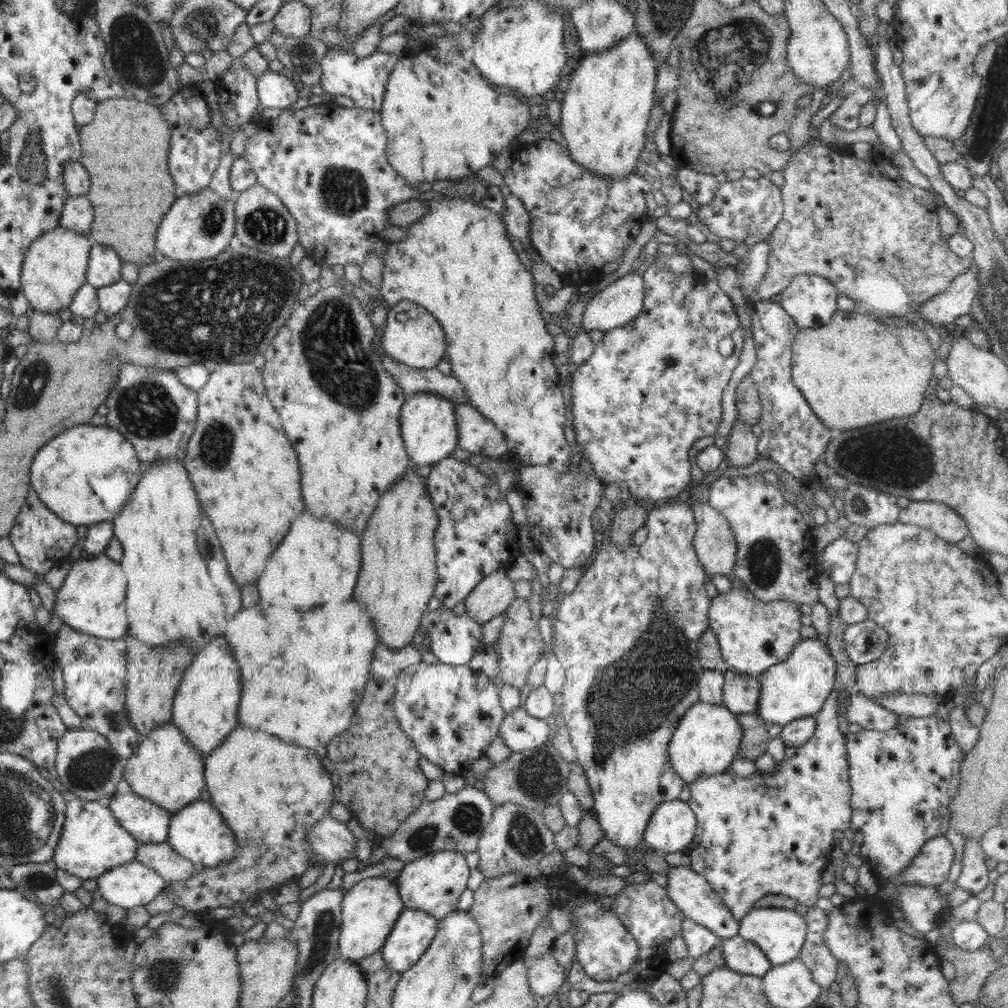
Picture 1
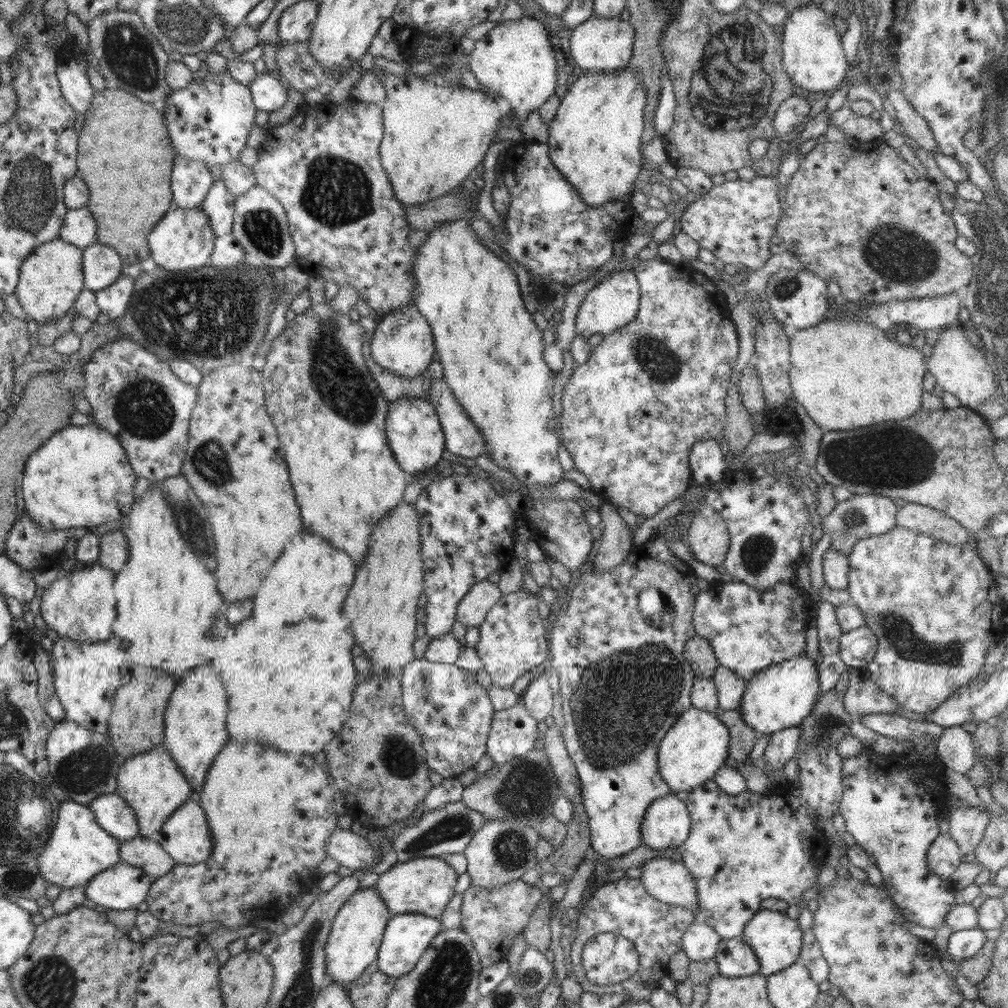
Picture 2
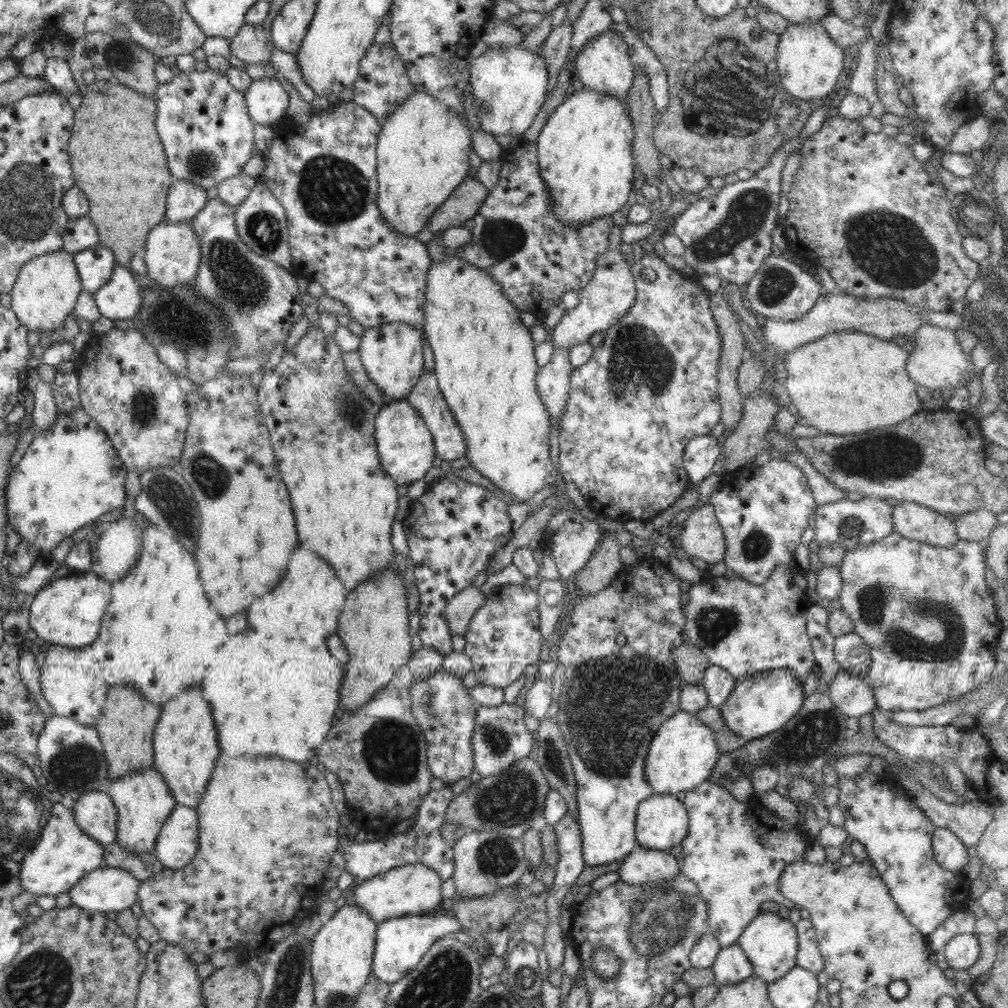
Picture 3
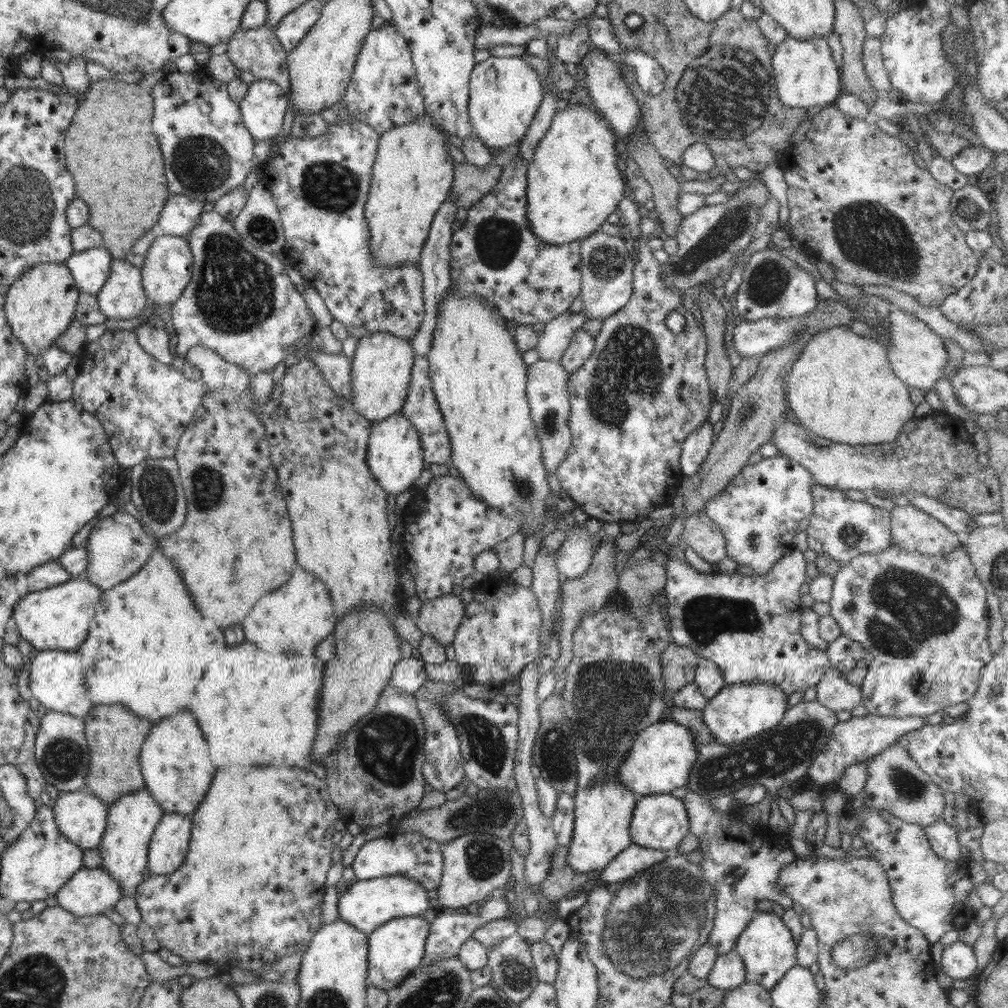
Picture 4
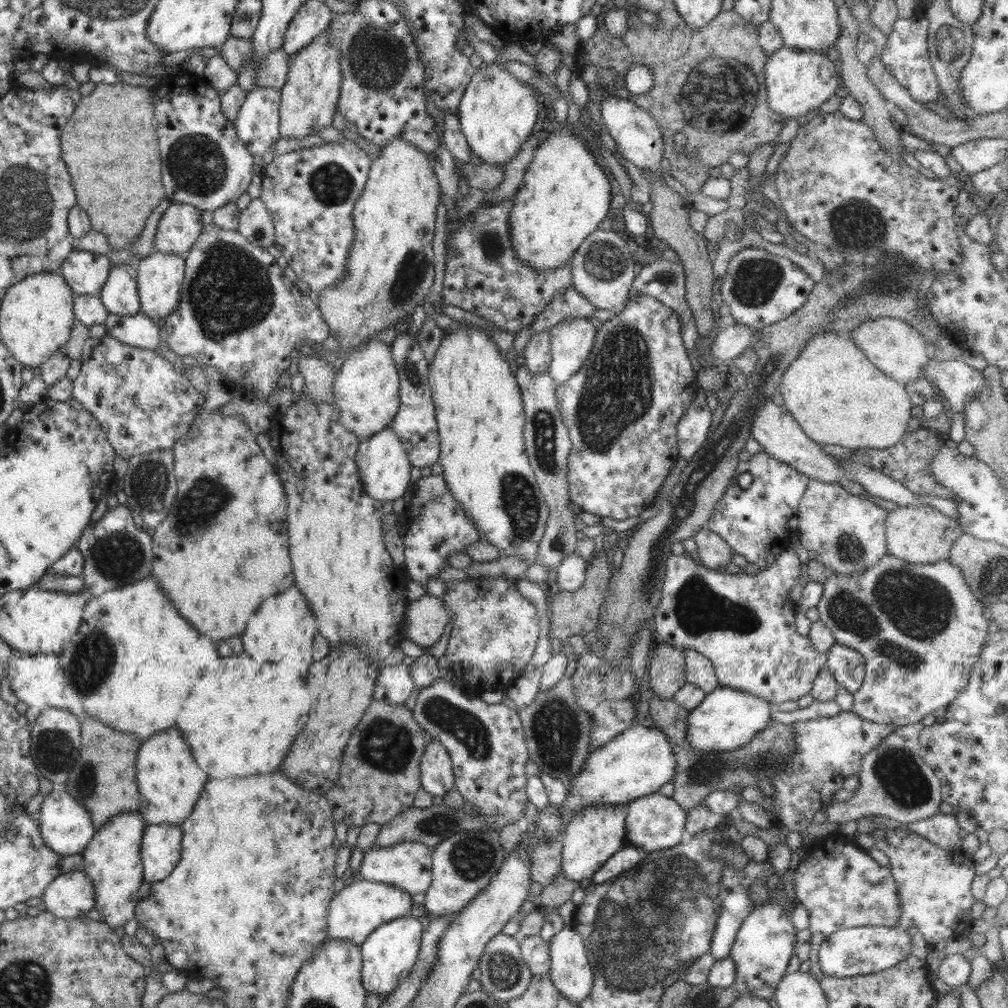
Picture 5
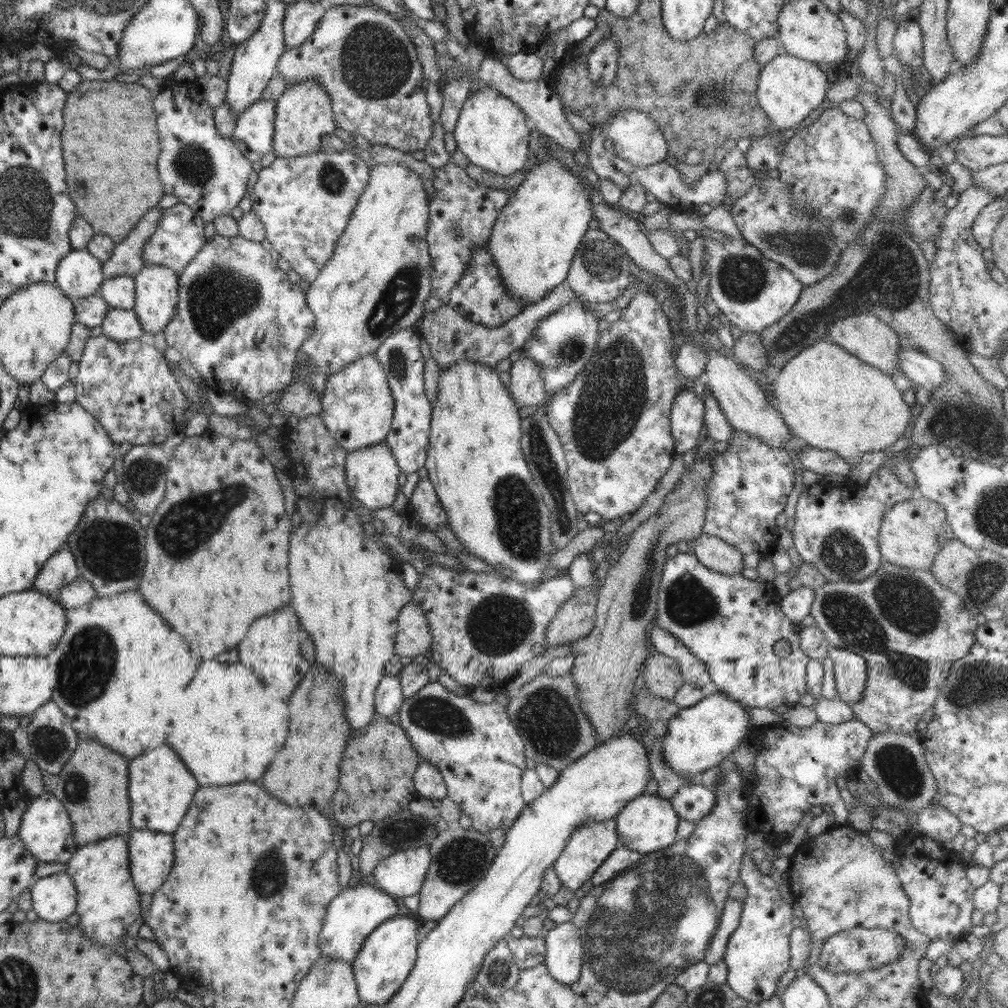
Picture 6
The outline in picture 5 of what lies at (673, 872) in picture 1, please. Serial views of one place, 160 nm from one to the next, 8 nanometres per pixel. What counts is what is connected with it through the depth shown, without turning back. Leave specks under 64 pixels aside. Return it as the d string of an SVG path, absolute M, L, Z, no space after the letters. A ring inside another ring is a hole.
M627 844L620 850L617 850L594 874L593 883L603 884L607 881L616 879L622 872L632 870L638 866L641 860L644 860L647 851Z

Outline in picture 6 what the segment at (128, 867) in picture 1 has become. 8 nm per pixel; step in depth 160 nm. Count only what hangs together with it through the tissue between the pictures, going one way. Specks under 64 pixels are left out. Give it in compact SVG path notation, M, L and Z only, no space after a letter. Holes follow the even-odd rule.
M65 872L37 880L32 884L30 892L34 912L46 922L64 921L75 913L76 887Z

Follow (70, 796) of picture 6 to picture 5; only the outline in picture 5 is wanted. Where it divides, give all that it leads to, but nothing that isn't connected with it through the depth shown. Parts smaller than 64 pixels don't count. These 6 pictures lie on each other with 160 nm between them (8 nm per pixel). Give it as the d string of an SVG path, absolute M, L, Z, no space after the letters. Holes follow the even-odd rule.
M84 714L81 722L80 763L69 772L65 791L90 813L96 829L109 822L113 816L134 812L141 803L136 782L135 762L141 742L130 735L106 726L101 720Z

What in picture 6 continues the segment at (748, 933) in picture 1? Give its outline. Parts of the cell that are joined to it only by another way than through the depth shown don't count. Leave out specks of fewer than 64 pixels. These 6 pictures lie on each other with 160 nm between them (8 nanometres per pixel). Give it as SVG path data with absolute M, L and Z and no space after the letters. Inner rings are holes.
M746 850L739 881L745 885L748 896L743 901L739 925L730 936L723 961L726 963L727 983L744 1000L759 1003L772 998L780 977L790 968L790 933L796 908L784 901L771 877L763 875Z

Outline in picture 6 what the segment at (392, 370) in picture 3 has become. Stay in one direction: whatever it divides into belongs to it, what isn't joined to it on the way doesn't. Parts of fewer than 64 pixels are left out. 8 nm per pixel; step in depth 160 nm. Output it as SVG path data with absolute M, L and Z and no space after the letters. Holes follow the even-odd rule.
M374 353L355 360L334 374L327 375L324 392L321 412L318 415L323 420L326 430L348 453L385 440L391 429L395 402L385 372Z

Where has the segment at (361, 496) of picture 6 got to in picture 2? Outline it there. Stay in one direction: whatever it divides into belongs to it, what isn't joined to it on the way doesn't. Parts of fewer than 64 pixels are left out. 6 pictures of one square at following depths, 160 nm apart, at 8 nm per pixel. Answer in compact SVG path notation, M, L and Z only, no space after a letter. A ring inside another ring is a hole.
M405 397L388 405L385 433L389 447L400 468L409 474L428 471L442 458L444 433L434 405L427 398Z

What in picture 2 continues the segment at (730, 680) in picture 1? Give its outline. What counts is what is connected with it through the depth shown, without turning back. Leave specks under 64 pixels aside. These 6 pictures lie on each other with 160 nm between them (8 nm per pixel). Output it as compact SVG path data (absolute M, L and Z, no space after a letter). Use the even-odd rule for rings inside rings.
M721 665L715 672L712 680L717 690L719 708L738 711L747 682Z

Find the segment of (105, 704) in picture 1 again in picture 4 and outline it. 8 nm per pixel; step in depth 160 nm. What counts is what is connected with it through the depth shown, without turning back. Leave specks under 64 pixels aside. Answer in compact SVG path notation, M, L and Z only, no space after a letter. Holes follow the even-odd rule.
M37 651L34 660L27 664L28 686L32 696L48 711L58 711L82 719L94 706L87 699L84 671L76 651Z

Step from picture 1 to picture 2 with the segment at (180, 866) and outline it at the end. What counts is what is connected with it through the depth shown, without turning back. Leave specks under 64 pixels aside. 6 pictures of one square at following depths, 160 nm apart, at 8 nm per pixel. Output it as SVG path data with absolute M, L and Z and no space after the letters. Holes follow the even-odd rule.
M134 837L119 844L120 863L140 868L152 878L168 874L176 865L175 860L161 847L161 844L144 837Z

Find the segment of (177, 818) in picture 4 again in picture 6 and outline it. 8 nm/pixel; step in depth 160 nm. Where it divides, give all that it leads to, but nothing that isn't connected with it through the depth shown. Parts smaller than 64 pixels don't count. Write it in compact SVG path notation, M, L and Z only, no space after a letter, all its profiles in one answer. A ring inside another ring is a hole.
M154 830L129 832L127 840L132 881L141 894L154 894L170 875L174 864L172 834Z

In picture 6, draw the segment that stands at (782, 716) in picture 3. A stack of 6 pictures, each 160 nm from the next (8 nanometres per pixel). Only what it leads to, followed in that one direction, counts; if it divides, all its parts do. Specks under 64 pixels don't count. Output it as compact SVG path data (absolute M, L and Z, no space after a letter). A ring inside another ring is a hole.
M723 691L705 696L694 706L681 708L668 721L666 738L662 742L663 756L668 766L678 776L695 779L708 768L720 764L728 755L734 754L752 727L747 708Z

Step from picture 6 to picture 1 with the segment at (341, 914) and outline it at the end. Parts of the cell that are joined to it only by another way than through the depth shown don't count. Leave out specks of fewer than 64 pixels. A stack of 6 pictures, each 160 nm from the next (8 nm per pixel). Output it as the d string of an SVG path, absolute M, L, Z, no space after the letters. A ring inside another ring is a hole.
M437 850L405 863L396 884L406 909L422 910L438 921L456 910L460 894L467 888L469 877L470 869L464 854Z

